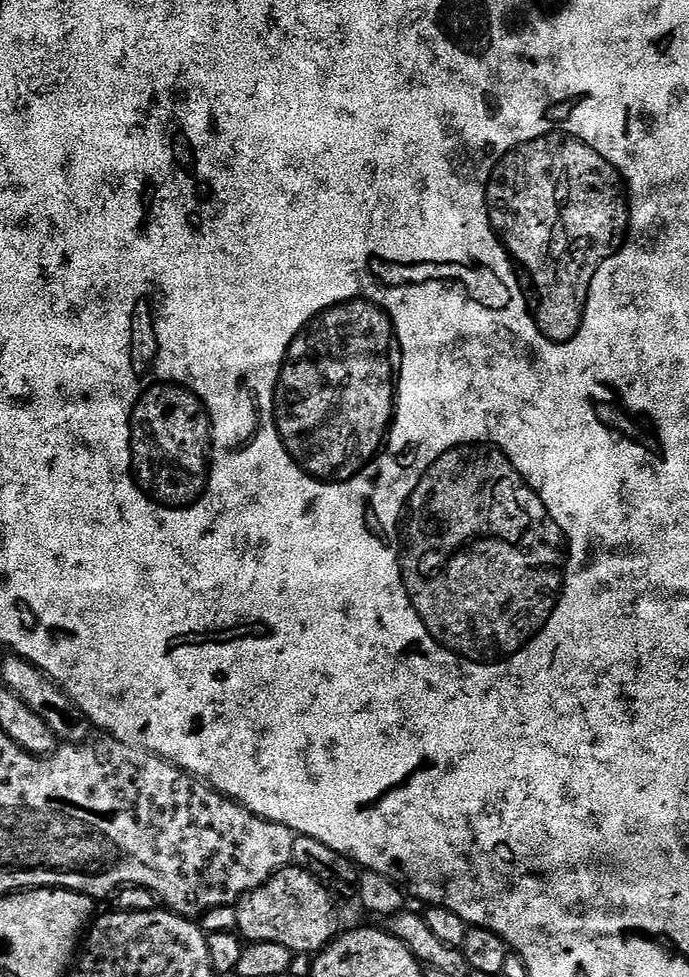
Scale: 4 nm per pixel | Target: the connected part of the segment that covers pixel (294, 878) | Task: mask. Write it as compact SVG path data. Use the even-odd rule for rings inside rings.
M289 866L278 870L262 886L255 888L253 892L247 892L241 900L236 901L235 931L239 933L245 941L251 943L278 943L286 946L286 949L293 954L297 952L307 952L309 954L319 954L336 939L341 931L342 925L336 917L336 904L332 901L333 893L327 884L318 878L314 878L306 870Z

